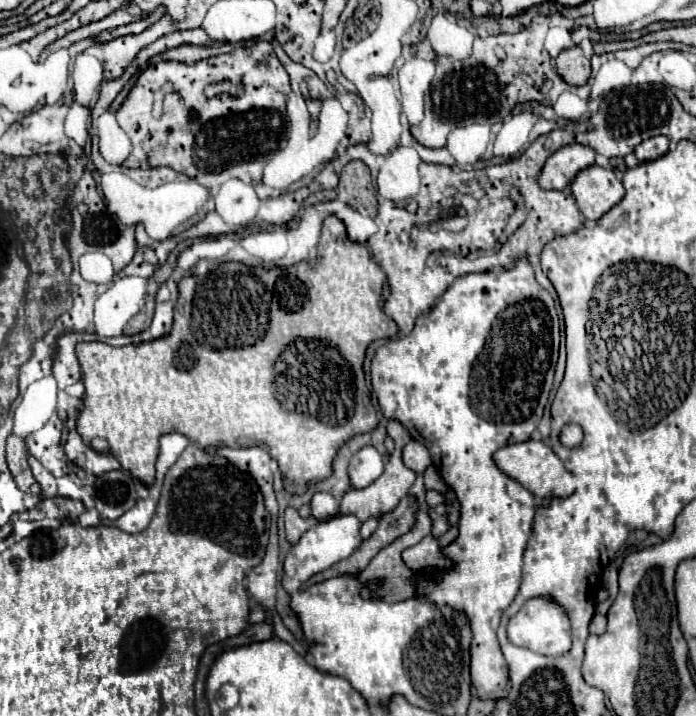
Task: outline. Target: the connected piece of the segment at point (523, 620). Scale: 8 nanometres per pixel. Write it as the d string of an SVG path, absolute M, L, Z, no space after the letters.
M535 598L523 604L523 608L511 618L507 626L507 636L513 644L525 646L543 656L563 656L571 650L571 626L563 610L549 598Z

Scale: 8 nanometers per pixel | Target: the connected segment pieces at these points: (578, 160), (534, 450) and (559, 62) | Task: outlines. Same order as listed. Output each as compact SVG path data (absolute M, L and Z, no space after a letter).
M567 144L553 152L537 178L539 188L543 190L563 190L575 178L575 174L595 162L595 150L583 144Z
M527 440L521 444L511 444L511 446L499 448L493 458L507 476L523 484L529 492L533 492L539 498L571 496L571 492L575 492L575 476L563 466L563 462L555 456L555 452L545 442Z
M579 46L567 48L563 50L557 58L555 58L555 66L559 76L573 84L573 86L581 86L587 82L589 74L591 74L591 64L589 58L583 54L583 50Z

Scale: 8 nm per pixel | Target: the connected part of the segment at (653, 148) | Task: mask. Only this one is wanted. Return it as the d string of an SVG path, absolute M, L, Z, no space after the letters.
M653 136L643 140L637 148L635 148L635 156L639 162L643 160L655 160L659 156L663 156L663 152L669 150L669 140L667 136Z

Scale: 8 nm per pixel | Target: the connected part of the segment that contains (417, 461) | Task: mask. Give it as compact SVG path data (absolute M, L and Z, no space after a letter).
M411 440L402 452L404 464L416 473L424 473L432 465L429 451L423 444L416 440Z

